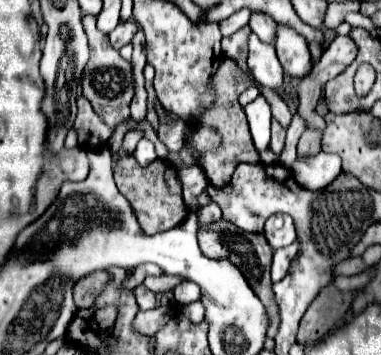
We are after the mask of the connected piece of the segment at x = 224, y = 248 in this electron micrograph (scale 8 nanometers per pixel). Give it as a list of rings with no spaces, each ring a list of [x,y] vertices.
[[[220,219],[216,223],[200,225],[198,227],[198,243],[200,249],[206,257],[210,259],[230,259],[234,265],[240,267],[242,275],[258,295],[258,299],[264,303],[266,313],[268,313],[268,337],[276,335],[278,329],[278,309],[274,303],[274,293],[272,293],[272,281],[270,281],[270,263],[272,263],[272,247],[266,243],[266,237],[262,233],[246,233],[232,223]]]

